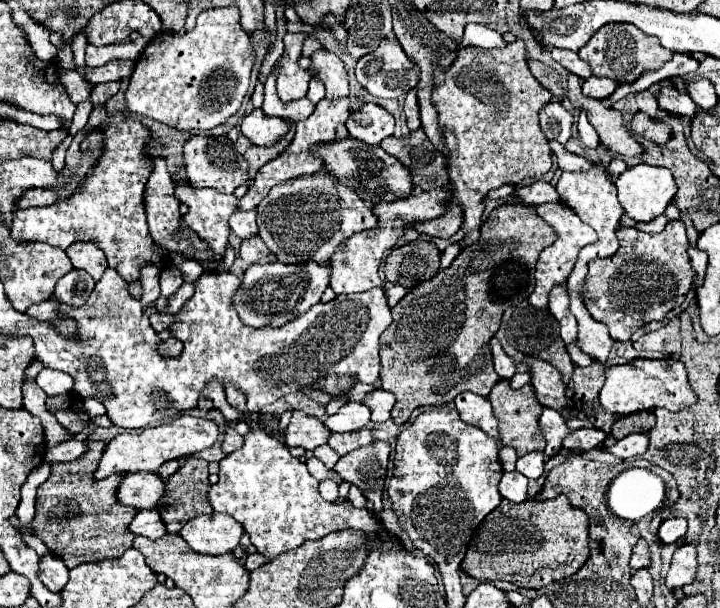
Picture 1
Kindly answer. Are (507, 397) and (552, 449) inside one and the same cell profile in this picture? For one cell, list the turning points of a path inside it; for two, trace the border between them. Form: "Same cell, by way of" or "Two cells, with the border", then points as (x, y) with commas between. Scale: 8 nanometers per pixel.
Two cells, with the border (541, 406), (541, 413), (539, 416), (538, 423), (540, 426), (540, 431), (542, 432), (545, 441), (545, 449), (543, 451)

